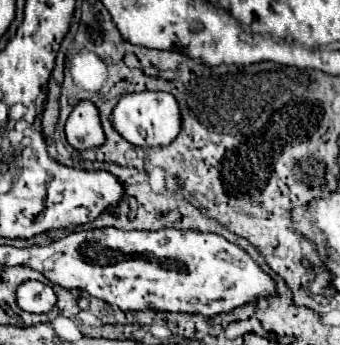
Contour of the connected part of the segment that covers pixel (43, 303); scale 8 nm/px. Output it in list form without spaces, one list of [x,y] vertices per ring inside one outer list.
[[[28,280],[16,290],[16,302],[26,312],[48,314],[56,306],[56,300],[58,298],[56,298],[52,286],[36,282],[36,280]]]

